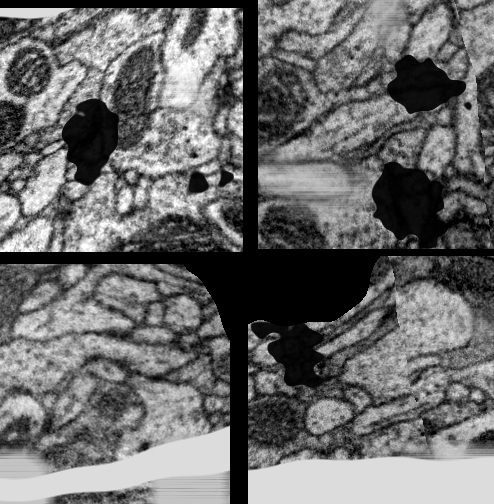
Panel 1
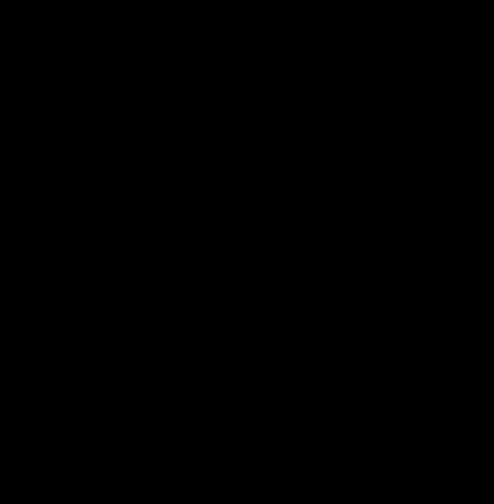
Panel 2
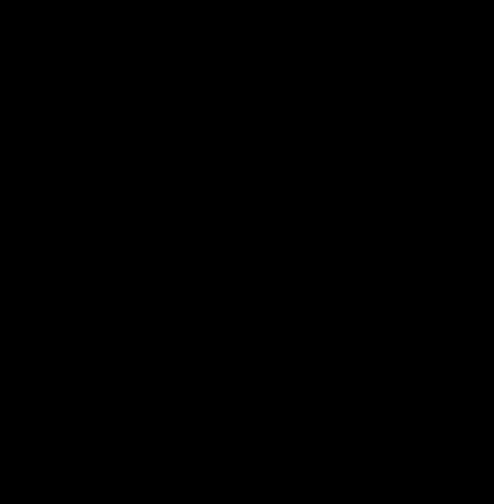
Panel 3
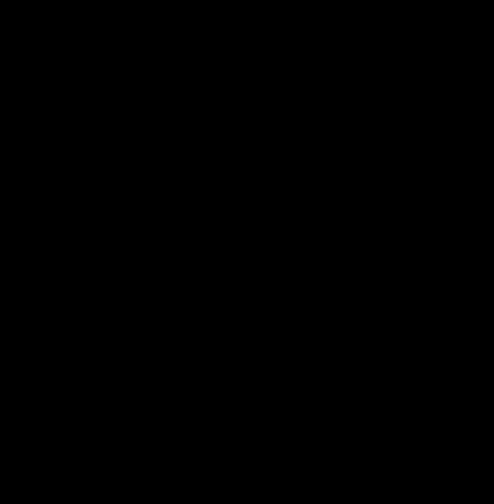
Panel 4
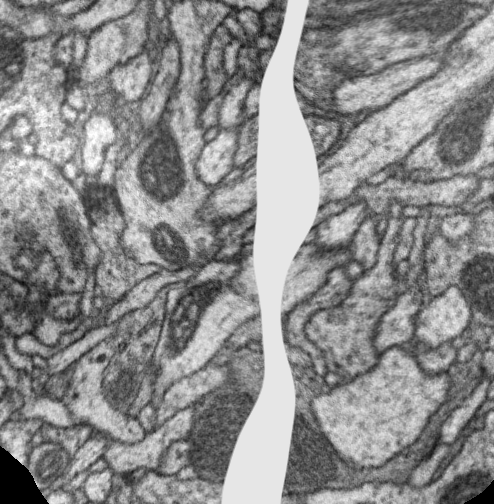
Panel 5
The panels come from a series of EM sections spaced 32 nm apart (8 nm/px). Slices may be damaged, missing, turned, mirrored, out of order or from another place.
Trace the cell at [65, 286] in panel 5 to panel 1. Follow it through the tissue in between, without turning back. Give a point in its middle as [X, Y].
[157, 143]

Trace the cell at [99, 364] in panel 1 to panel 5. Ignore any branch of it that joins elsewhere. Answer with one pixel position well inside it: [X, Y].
[146, 417]

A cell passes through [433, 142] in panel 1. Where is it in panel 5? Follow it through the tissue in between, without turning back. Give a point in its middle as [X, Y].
[211, 164]

